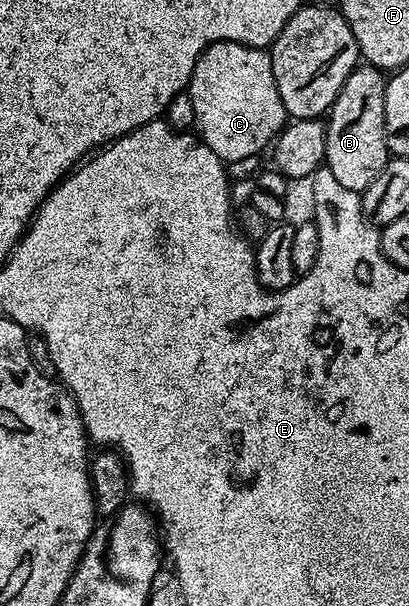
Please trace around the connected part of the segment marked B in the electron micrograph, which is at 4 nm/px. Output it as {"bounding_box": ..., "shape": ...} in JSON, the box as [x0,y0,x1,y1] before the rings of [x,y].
{"bounding_box":[324,65,391,193],"shape":[[[368,65],[354,67],[327,113],[329,117],[333,116],[333,120],[325,123],[327,149],[324,166],[332,167],[335,181],[347,189],[358,193],[365,191],[367,185],[383,173],[385,162],[391,157],[383,134],[382,72]]]}

